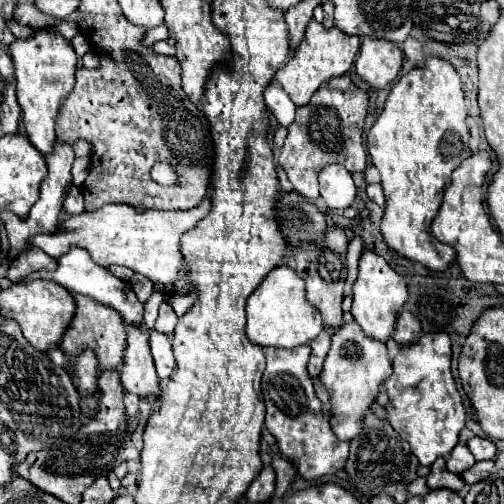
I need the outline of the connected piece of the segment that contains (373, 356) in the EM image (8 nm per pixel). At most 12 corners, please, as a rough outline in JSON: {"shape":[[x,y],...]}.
{"shape":[[355,321],[333,335],[319,381],[337,439],[361,435],[391,377],[385,343]]}

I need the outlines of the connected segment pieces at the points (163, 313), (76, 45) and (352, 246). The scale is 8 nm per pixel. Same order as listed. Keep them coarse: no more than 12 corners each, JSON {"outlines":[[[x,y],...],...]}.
{"outlines":[[[161,303],[155,329],[171,335],[177,315]],[[83,33],[77,34],[70,42],[78,57],[90,50]],[[353,237],[347,251],[349,277],[345,293],[351,293],[357,281],[363,241]]]}

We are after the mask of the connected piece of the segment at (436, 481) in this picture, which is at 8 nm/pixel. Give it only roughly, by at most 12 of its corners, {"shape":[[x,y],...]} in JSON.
{"shape":[[437,459],[427,475],[431,489],[465,491],[465,481]]}

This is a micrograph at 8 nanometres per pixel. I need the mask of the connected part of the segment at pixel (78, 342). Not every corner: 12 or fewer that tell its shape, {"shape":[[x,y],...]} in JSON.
{"shape":[[77,299],[61,351],[91,349],[97,371],[119,369],[127,327],[111,307]]}

